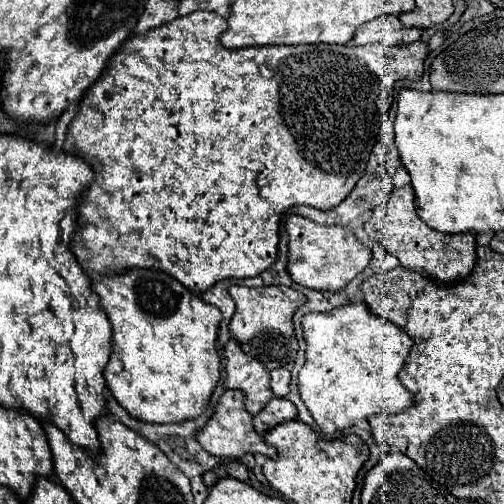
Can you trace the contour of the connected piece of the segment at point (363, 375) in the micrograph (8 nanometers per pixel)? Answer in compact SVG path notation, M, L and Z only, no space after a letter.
M363 301L325 313L307 313L303 315L301 325L307 351L305 365L299 371L299 395L323 435L333 435L335 431L351 427L351 421L367 419L375 413L401 413L413 405L413 397L397 379L397 373L403 369L413 345L411 337L401 327L375 315Z

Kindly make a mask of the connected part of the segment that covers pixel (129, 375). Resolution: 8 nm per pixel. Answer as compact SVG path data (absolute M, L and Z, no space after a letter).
M133 267L133 269L121 271L121 273L99 275L99 279L93 281L93 291L99 293L101 307L105 309L105 313L107 313L111 325L113 325L113 351L111 351L111 357L109 357L109 363L107 363L103 375L105 375L107 387L111 389L111 393L119 401L119 405L123 409L127 409L129 415L133 415L135 419L149 421L149 423L179 423L181 419L193 419L193 417L201 415L203 409L209 403L209 397L211 397L211 393L213 393L213 389L215 389L215 385L219 381L219 371L221 371L221 357L219 357L217 347L215 347L217 329L219 329L219 321L221 321L221 311L217 307L205 303L195 293L187 291L175 277L171 277L167 273L161 273L161 271L155 271L155 269L139 269L139 267Z

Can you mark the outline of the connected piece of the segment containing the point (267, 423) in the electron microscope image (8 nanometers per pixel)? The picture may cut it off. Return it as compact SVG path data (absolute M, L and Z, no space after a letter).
M273 397L265 409L253 417L253 427L257 433L265 435L271 427L291 419L297 419L297 407L293 407L293 403L285 397Z

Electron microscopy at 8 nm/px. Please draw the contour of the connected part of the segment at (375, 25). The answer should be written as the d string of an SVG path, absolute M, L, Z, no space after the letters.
M387 15L375 21L369 21L361 25L355 33L353 43L355 45L367 45L367 43L383 43L387 47L395 45L409 45L421 39L421 29L405 27L397 15Z

